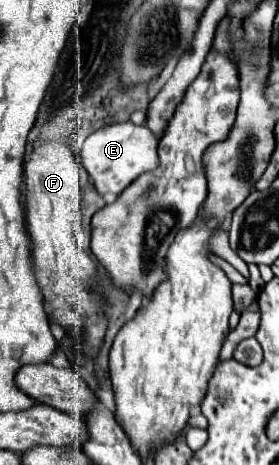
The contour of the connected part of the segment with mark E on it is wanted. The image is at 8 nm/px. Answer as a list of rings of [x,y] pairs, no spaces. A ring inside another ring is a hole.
[[[132,122],[110,124],[110,126],[96,130],[94,134],[86,138],[82,152],[80,152],[80,164],[86,168],[86,172],[92,178],[94,188],[100,194],[106,194],[106,192],[120,194],[140,174],[150,172],[158,166],[156,146],[158,146],[158,138],[152,134],[148,126],[136,126]]]

